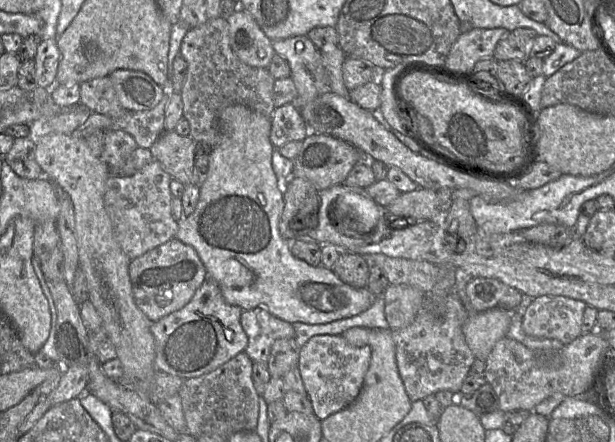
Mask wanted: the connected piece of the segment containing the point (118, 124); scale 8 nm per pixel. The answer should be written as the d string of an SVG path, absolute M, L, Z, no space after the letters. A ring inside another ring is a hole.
M170 93L152 109L146 111L127 111L120 117L91 113L87 121L80 125L71 136L86 138L95 132L122 130L130 134L139 148L149 149L154 142L165 132L165 108Z

